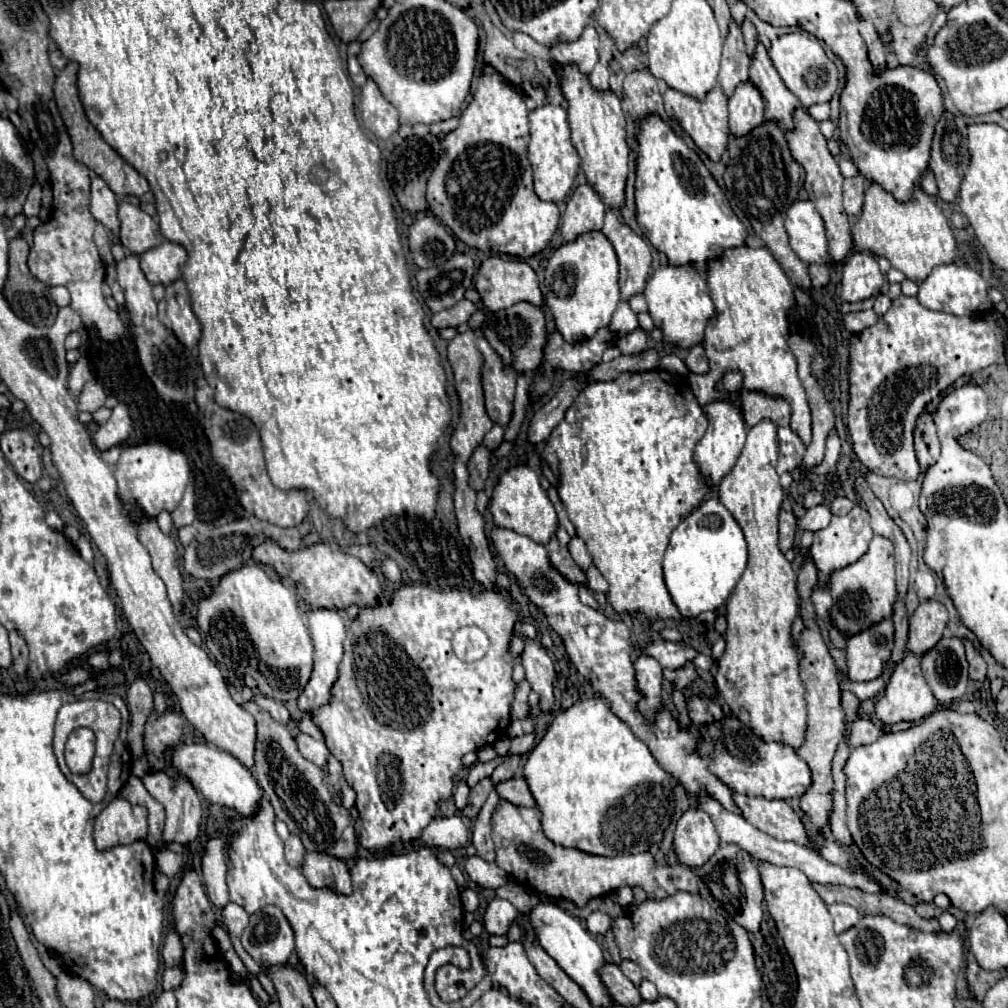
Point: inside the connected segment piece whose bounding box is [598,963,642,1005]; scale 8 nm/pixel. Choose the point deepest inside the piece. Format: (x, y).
(621, 989)

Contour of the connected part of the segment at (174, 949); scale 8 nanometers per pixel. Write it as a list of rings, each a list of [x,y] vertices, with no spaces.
[[[168,933],[166,937],[166,943],[164,943],[164,951],[162,951],[162,957],[166,961],[168,967],[180,967],[182,965],[182,953],[184,953],[184,945],[180,941],[180,937],[176,933]]]

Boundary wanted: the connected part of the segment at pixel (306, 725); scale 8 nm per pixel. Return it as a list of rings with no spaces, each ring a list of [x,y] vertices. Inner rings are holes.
[[[302,715],[300,717],[300,723],[298,723],[298,729],[302,729],[304,733],[308,733],[308,735],[312,735],[314,739],[318,739],[318,741],[324,741],[324,735],[322,735],[322,731],[310,721],[310,717],[308,715]]]

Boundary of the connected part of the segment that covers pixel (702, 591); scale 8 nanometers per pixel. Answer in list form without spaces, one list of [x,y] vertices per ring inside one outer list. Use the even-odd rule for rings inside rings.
[[[716,499],[702,501],[674,531],[664,555],[664,581],[668,593],[684,619],[704,611],[716,611],[732,595],[748,559],[740,525]]]

